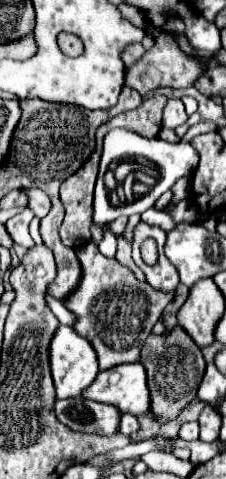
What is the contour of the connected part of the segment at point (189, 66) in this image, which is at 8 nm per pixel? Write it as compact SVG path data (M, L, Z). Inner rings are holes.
M161 32L155 40L155 46L139 62L135 62L133 66L129 66L125 70L125 86L135 88L141 96L145 96L147 92L151 92L155 88L161 88L161 86L189 88L203 76L203 66L205 66L205 62L201 58L193 58L193 56L185 54L171 34Z

